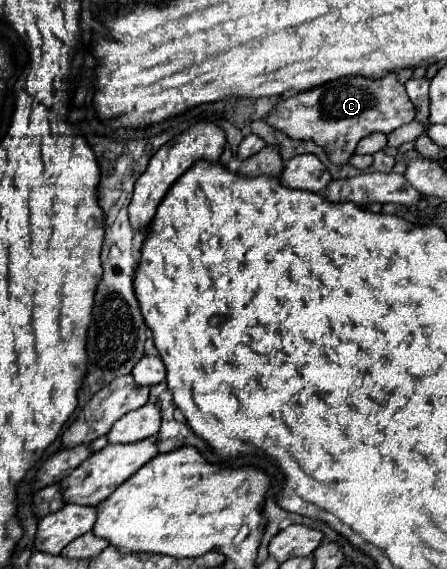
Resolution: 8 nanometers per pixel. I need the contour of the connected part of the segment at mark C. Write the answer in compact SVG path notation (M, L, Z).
M390 72L380 80L348 76L322 84L314 90L294 94L286 100L280 100L272 108L272 112L264 116L264 120L274 130L280 130L294 140L312 140L314 144L324 148L332 164L342 166L348 164L356 144L364 136L372 132L390 134L402 124L412 122L414 114L416 114L414 104L410 102L404 86L398 82L396 74Z

